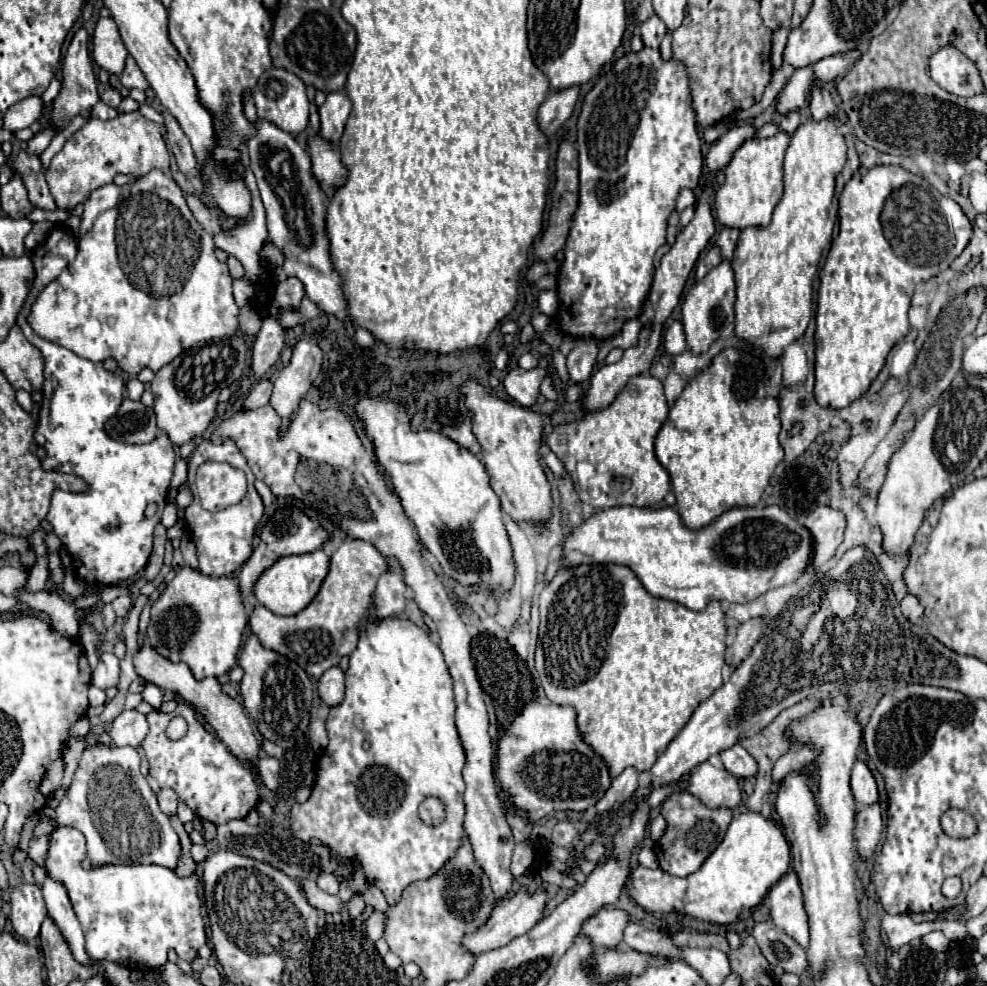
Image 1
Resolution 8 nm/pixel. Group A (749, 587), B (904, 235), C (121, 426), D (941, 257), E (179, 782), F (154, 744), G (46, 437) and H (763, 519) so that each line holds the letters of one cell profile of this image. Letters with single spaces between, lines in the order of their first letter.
A H
B D
C
E F
G

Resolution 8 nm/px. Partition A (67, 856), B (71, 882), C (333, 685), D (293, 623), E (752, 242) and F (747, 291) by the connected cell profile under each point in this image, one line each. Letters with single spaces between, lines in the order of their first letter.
A B
C
D
E F

